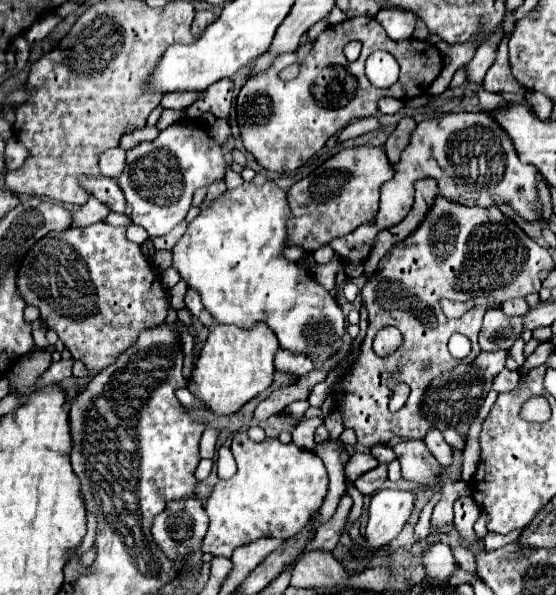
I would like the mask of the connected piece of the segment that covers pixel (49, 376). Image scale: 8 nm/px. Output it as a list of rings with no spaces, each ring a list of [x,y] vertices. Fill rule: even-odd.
[[[71,358],[71,360],[59,360],[59,362],[53,362],[51,368],[47,370],[43,382],[45,382],[45,384],[47,384],[49,380],[51,380],[51,382],[53,382],[53,380],[55,380],[55,382],[61,382],[61,380],[69,378],[69,376],[71,376],[71,368],[73,368],[73,358]]]

